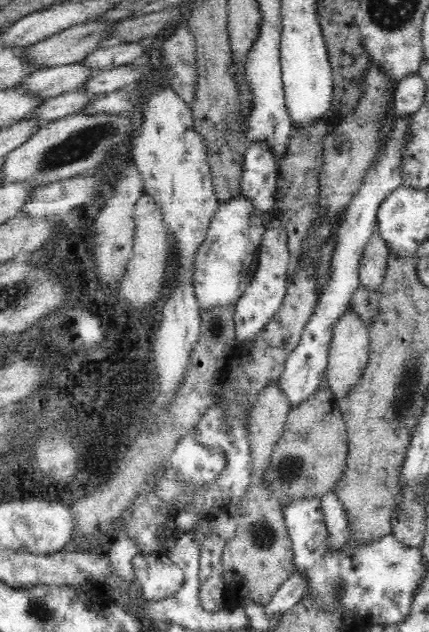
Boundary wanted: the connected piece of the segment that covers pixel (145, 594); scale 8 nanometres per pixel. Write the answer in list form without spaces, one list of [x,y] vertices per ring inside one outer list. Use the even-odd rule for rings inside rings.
[[[160,552],[137,554],[132,559],[132,566],[134,567],[134,585],[139,589],[141,599],[148,602],[173,597],[185,583],[185,572],[167,554]]]

